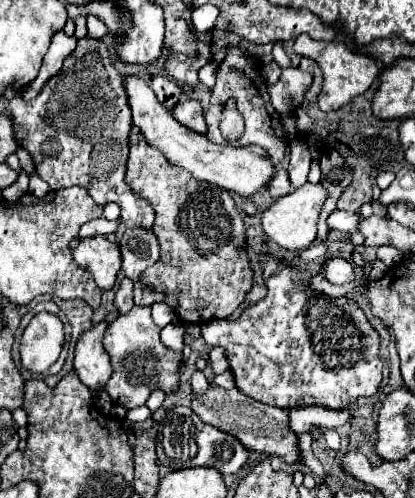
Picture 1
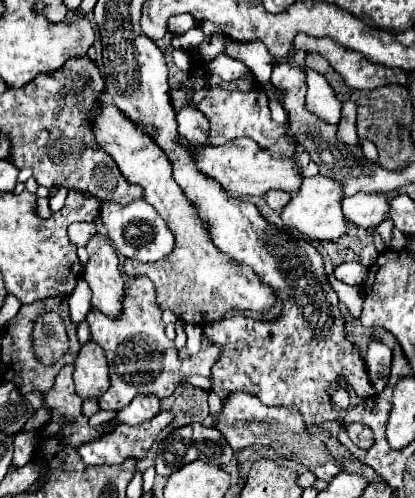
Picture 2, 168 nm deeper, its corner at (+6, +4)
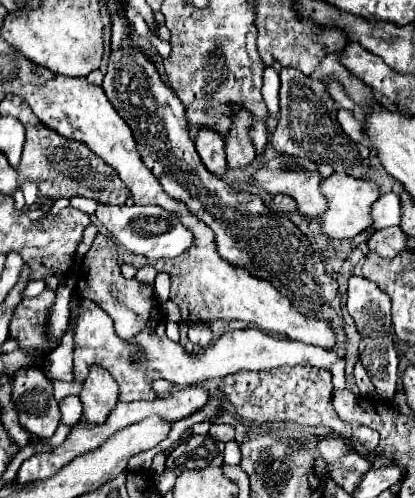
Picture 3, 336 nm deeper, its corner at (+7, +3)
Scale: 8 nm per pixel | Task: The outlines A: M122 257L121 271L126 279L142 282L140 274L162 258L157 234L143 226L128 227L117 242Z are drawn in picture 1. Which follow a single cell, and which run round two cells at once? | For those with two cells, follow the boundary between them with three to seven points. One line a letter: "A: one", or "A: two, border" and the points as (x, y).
A: one

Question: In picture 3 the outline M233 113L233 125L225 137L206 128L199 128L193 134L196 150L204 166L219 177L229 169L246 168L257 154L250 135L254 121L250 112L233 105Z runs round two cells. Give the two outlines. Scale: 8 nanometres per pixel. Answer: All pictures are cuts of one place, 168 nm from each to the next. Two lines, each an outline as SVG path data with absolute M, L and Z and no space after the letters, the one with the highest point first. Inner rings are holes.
M233 105L233 125L229 134L223 137L227 165L232 170L242 170L256 158L255 146L251 140L251 126L254 119L244 107Z
M199 128L193 134L195 139L195 146L204 163L204 166L212 174L216 176L223 176L229 166L227 165L227 157L225 157L225 142L223 137L215 130L206 128Z

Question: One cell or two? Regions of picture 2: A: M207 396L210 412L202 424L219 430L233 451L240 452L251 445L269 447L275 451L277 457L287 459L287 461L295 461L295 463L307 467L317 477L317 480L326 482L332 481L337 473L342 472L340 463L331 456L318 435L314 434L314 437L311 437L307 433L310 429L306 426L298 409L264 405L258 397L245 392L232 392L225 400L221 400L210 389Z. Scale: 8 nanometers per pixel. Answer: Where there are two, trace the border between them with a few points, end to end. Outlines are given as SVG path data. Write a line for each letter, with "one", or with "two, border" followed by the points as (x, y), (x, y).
A: two, border (222, 400), (218, 411), (218, 419), (216, 421), (209, 413)

